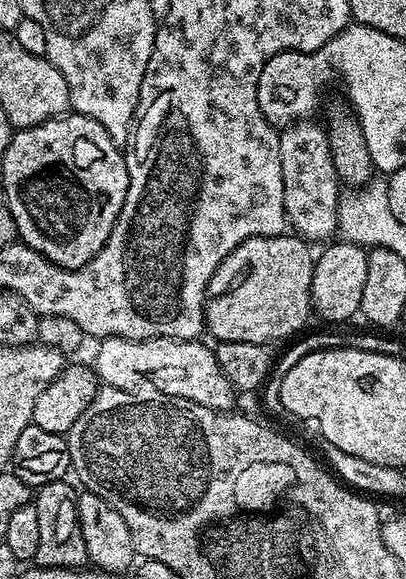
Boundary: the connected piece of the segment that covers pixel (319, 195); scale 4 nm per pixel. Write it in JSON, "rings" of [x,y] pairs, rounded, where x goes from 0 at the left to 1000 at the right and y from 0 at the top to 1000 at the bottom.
{"rings":[[[736,206],[704,218],[687,233],[687,259],[697,363],[707,366],[714,394],[727,394],[719,397],[759,418],[778,420],[776,416],[796,415],[803,418],[828,408],[835,392],[840,314],[820,288],[803,221],[793,214],[764,216],[761,211],[756,206]]]}

